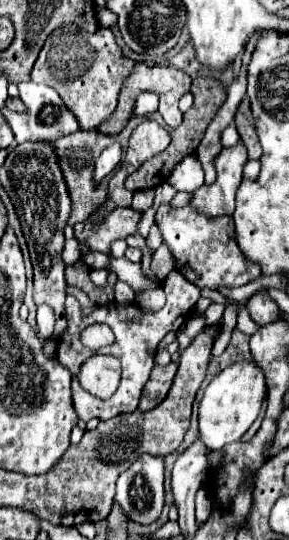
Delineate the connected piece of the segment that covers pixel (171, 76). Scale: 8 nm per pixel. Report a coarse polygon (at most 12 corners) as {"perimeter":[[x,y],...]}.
{"perimeter":[[135,63],[117,109],[98,130],[122,131],[137,95],[155,91],[168,126],[183,121],[178,107],[191,77],[173,65]]}

